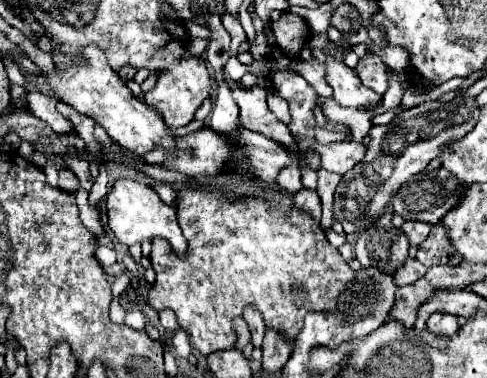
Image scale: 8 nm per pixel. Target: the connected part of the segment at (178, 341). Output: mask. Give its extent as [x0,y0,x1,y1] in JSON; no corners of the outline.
[170,331,192,359]

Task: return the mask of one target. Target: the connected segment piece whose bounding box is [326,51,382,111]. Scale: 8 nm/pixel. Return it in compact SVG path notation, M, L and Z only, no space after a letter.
M326 51L326 55L330 57L326 61L328 83L334 89L332 97L336 99L338 105L368 111L368 109L374 109L382 101L382 95L376 95L376 91L368 91L368 87L364 87L360 79L342 61L332 61L334 57L340 57L340 53Z

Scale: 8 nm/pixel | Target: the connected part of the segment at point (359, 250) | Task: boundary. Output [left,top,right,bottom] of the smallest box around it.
[356,213,408,275]

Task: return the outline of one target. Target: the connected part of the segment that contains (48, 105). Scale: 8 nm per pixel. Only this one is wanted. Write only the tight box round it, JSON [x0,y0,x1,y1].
[26,93,74,135]

